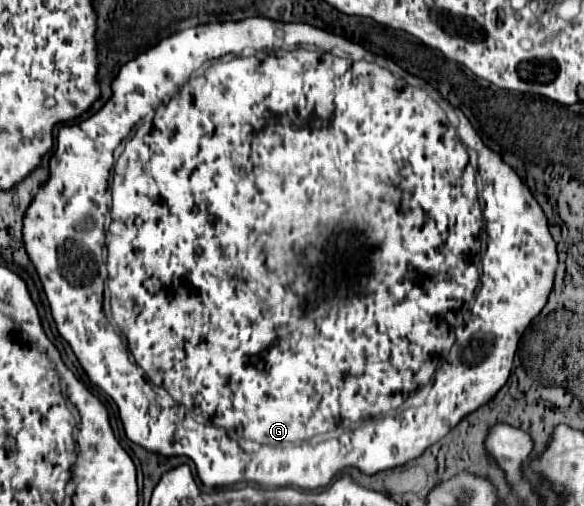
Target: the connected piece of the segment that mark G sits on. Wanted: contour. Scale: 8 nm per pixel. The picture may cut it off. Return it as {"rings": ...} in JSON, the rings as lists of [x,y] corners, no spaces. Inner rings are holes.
{"rings":[[[256,16],[256,17],[253,17],[253,18],[247,18],[247,20],[243,20],[243,22],[223,22],[223,24],[211,24],[211,26],[197,26],[197,28],[191,28],[191,30],[183,30],[183,34],[175,34],[175,38],[163,38],[163,40],[161,40],[161,42],[159,42],[159,44],[157,44],[157,46],[153,46],[153,48],[151,48],[151,50],[147,50],[147,54],[141,54],[141,56],[139,56],[139,58],[135,58],[135,60],[131,60],[131,62],[127,62],[127,66],[123,66],[123,70],[119,70],[119,74],[117,74],[117,78],[115,78],[115,80],[113,80],[113,84],[111,84],[111,88],[113,88],[113,90],[115,90],[115,92],[113,92],[113,98],[111,98],[111,100],[109,100],[109,102],[107,102],[107,104],[105,104],[105,106],[103,106],[103,108],[101,108],[101,110],[99,110],[99,112],[95,112],[95,114],[93,114],[93,116],[89,116],[89,118],[87,118],[87,120],[81,120],[81,122],[77,122],[77,124],[71,124],[71,126],[61,126],[61,128],[59,128],[59,134],[57,134],[57,150],[55,150],[55,154],[53,154],[53,156],[51,156],[51,160],[49,160],[49,170],[51,170],[51,174],[49,174],[49,182],[47,182],[47,184],[45,184],[45,186],[43,186],[43,188],[41,188],[41,190],[39,190],[39,192],[37,192],[37,196],[35,196],[35,200],[33,200],[33,202],[31,202],[31,208],[27,208],[27,214],[25,214],[25,220],[23,220],[23,238],[25,238],[25,250],[27,250],[27,254],[29,254],[29,258],[31,258],[31,262],[33,262],[33,264],[35,264],[35,268],[37,268],[37,274],[39,274],[39,280],[41,280],[41,284],[43,284],[43,290],[45,290],[45,296],[47,296],[47,300],[49,300],[49,306],[51,306],[51,312],[53,312],[53,320],[55,320],[55,322],[57,322],[57,330],[59,330],[59,334],[61,334],[61,336],[63,336],[63,338],[65,338],[65,340],[67,340],[67,342],[69,342],[69,346],[71,346],[71,348],[73,348],[73,352],[75,352],[75,356],[77,356],[77,360],[79,360],[79,362],[81,362],[81,366],[83,366],[83,370],[85,370],[85,372],[87,372],[87,376],[89,376],[89,380],[91,380],[91,382],[93,382],[93,384],[95,384],[95,386],[99,386],[99,388],[101,388],[101,390],[103,390],[103,392],[105,392],[105,394],[109,394],[109,396],[111,396],[111,398],[113,398],[113,400],[115,400],[115,404],[117,404],[117,408],[119,408],[119,416],[121,416],[121,422],[123,422],[123,428],[125,428],[125,434],[127,434],[127,438],[129,438],[129,440],[131,440],[131,442],[135,442],[135,444],[139,444],[139,446],[143,446],[143,448],[145,448],[145,450],[149,450],[149,452],[157,452],[157,454],[163,454],[163,456],[187,456],[187,458],[191,458],[191,460],[193,460],[193,462],[195,462],[195,470],[197,470],[197,476],[199,476],[199,480],[201,480],[201,482],[203,482],[203,484],[205,484],[205,486],[207,486],[207,488],[221,488],[221,486],[231,486],[231,484],[237,484],[237,482],[241,482],[241,480],[243,480],[243,470],[245,470],[245,468],[247,468],[247,466],[249,466],[249,480],[251,480],[251,482],[257,482],[257,484],[261,484],[261,486],[269,486],[269,488],[277,488],[277,486],[297,486],[297,488],[309,488],[309,490],[313,490],[313,488],[323,488],[323,486],[327,486],[327,484],[329,484],[329,482],[331,482],[331,478],[333,478],[333,476],[335,476],[335,474],[337,474],[337,472],[339,472],[339,470],[343,470],[343,468],[351,468],[351,466],[355,466],[355,468],[359,468],[359,470],[361,470],[361,472],[365,472],[365,474],[377,474],[377,472],[381,472],[381,470],[389,470],[389,468],[395,468],[395,466],[401,466],[401,464],[405,464],[405,462],[409,462],[409,460],[413,460],[413,458],[417,458],[417,456],[421,456],[421,454],[423,454],[423,450],[425,450],[425,448],[429,448],[429,446],[431,446],[431,444],[435,444],[435,442],[437,442],[437,440],[441,440],[441,438],[443,438],[443,436],[445,436],[445,434],[447,434],[447,432],[449,432],[449,430],[451,430],[451,428],[455,428],[455,426],[457,426],[457,424],[459,424],[459,422],[461,422],[461,420],[463,420],[463,418],[465,418],[465,416],[467,416],[467,414],[471,414],[471,412],[475,412],[475,410],[477,410],[477,408],[479,408],[479,406],[483,406],[483,404],[485,404],[485,402],[489,402],[489,400],[491,400],[491,398],[493,398],[493,396],[495,396],[495,394],[497,394],[497,392],[499,392],[499,388],[501,388],[501,386],[503,386],[503,384],[505,384],[505,382],[507,382],[507,378],[509,378],[509,372],[511,372],[511,366],[513,366],[513,356],[515,356],[515,350],[517,350],[517,344],[519,344],[519,338],[521,338],[521,334],[523,334],[523,332],[525,332],[525,328],[527,328],[527,326],[529,326],[529,324],[531,324],[531,320],[533,320],[533,318],[535,318],[535,316],[537,316],[537,314],[539,314],[539,312],[541,312],[541,310],[543,310],[543,306],[545,306],[545,302],[547,302],[547,296],[549,296],[549,292],[551,292],[551,288],[553,288],[553,276],[555,276],[555,262],[557,262],[557,252],[555,252],[555,242],[553,242],[553,238],[551,238],[551,234],[549,234],[549,226],[547,226],[547,218],[545,218],[545,214],[543,214],[543,210],[539,210],[539,204],[537,204],[537,202],[535,202],[535,198],[533,198],[533,196],[531,196],[531,192],[529,192],[529,190],[527,190],[527,186],[523,186],[523,182],[521,182],[521,178],[519,178],[519,176],[517,176],[517,174],[515,174],[515,172],[513,172],[513,170],[511,170],[511,168],[509,168],[509,166],[507,166],[507,164],[505,164],[505,162],[503,162],[503,160],[501,160],[501,158],[499,158],[499,156],[495,156],[495,154],[493,154],[493,152],[491,152],[491,150],[487,150],[487,146],[485,146],[485,144],[484,144],[484,143],[483,143],[483,142],[481,142],[481,138],[479,138],[479,136],[477,136],[477,132],[476,132],[476,131],[475,131],[475,129],[474,129],[474,128],[471,128],[471,124],[470,124],[470,122],[469,122],[469,121],[468,121],[468,120],[467,120],[467,118],[466,118],[466,117],[464,117],[464,116],[463,116],[463,117],[461,117],[461,118],[460,118],[460,123],[459,123],[459,126],[458,126],[458,128],[457,128],[457,132],[455,132],[455,128],[451,128],[451,124],[449,124],[449,122],[447,122],[447,118],[445,118],[445,112],[443,112],[443,110],[442,110],[442,108],[444,108],[444,105],[443,105],[443,103],[444,103],[444,100],[445,100],[445,99],[443,99],[443,98],[442,98],[442,97],[441,97],[441,95],[440,95],[440,93],[439,93],[439,92],[438,92],[438,91],[437,91],[437,90],[436,90],[436,89],[435,89],[435,88],[433,88],[433,87],[432,87],[432,86],[431,86],[431,85],[430,85],[430,84],[429,84],[429,83],[427,83],[427,82],[425,82],[425,81],[424,81],[424,80],[423,80],[423,79],[421,79],[421,78],[419,78],[419,77],[417,77],[417,76],[414,76],[414,75],[412,75],[412,74],[411,74],[411,75],[407,75],[407,78],[409,78],[409,79],[410,79],[410,76],[411,76],[411,84],[407,84],[407,81],[406,81],[406,80],[405,80],[405,79],[404,79],[404,78],[399,78],[399,77],[397,77],[397,76],[396,76],[396,75],[394,75],[394,74],[393,74],[393,73],[392,73],[392,72],[389,72],[389,70],[388,70],[388,69],[387,69],[387,63],[388,63],[388,61],[389,61],[389,60],[388,60],[388,59],[387,59],[387,58],[384,58],[384,57],[382,57],[382,56],[378,56],[378,55],[375,55],[375,54],[373,54],[373,53],[372,53],[372,52],[370,52],[370,51],[368,51],[368,50],[366,50],[366,49],[365,49],[365,48],[364,48],[364,47],[363,47],[363,46],[362,46],[362,45],[360,45],[360,44],[357,44],[357,43],[354,43],[354,42],[353,42],[353,44],[355,44],[355,46],[359,46],[359,48],[361,48],[361,58],[363,58],[363,60],[357,60],[357,62],[355,62],[355,60],[351,60],[351,58],[341,58],[341,56],[333,56],[333,54],[331,54],[331,50],[333,50],[333,48],[335,48],[335,42],[339,42],[339,38],[344,38],[344,37],[342,37],[342,36],[339,36],[339,35],[336,35],[336,34],[333,34],[333,33],[332,33],[332,32],[329,32],[329,31],[327,31],[327,30],[323,30],[323,29],[321,29],[321,28],[317,28],[317,27],[315,27],[315,26],[312,26],[312,25],[309,25],[309,24],[304,24],[304,23],[295,23],[295,22],[292,22],[292,23],[284,23],[284,22],[278,22],[278,21],[275,21],[275,20],[269,20],[269,18],[261,18],[261,17],[260,17],[260,16]],[[205,60],[219,60],[219,62],[211,62],[211,66],[207,66],[207,68],[205,68],[205,70],[201,70],[201,68],[199,68],[199,64],[203,64],[203,62],[205,62]],[[181,86],[183,86],[183,90],[179,90],[179,94],[175,94],[175,98],[171,98],[171,100],[169,100],[169,102],[167,102],[167,104],[163,104],[163,98],[167,98],[167,94],[171,94],[171,92],[173,92],[173,90],[175,90],[175,88],[181,88]],[[151,110],[155,110],[155,116],[153,116],[153,120],[149,120],[149,122],[145,122],[145,124],[141,124],[141,126],[139,126],[139,128],[137,128],[137,132],[135,132],[135,136],[133,136],[133,138],[131,138],[131,140],[127,140],[127,144],[125,144],[125,152],[123,152],[123,154],[121,154],[121,158],[119,158],[119,160],[117,160],[117,161],[116,161],[116,163],[115,163],[115,159],[114,159],[114,156],[113,156],[113,153],[114,153],[114,150],[115,150],[115,146],[119,146],[119,142],[121,142],[121,140],[123,140],[123,138],[127,138],[127,136],[129,136],[129,132],[131,132],[131,130],[133,130],[133,128],[134,128],[134,127],[135,127],[135,126],[136,126],[136,125],[137,125],[137,122],[139,122],[139,120],[141,120],[141,118],[143,118],[143,116],[145,116],[145,114],[149,114],[149,112],[151,112]],[[459,140],[461,140],[461,142],[463,142],[463,144],[465,144],[465,146],[467,146],[467,148],[471,148],[471,150],[475,150],[475,152],[477,152],[477,164],[479,164],[479,176],[481,176],[481,180],[483,180],[483,216],[481,216],[481,206],[479,206],[479,196],[477,196],[477,188],[475,188],[475,170],[473,170],[473,168],[467,168],[467,164],[469,164],[469,158],[467,158],[467,150],[465,150],[465,146],[463,146],[463,144],[461,144],[461,142],[459,142]],[[112,168],[113,168],[113,169],[114,169],[114,175],[113,175],[113,177],[115,177],[115,178],[114,178],[114,180],[113,180],[113,183],[112,183],[112,185],[111,185],[111,193],[112,193],[112,207],[111,207],[111,209],[110,209],[110,214],[111,214],[111,218],[113,218],[113,222],[111,222],[111,226],[109,226],[109,236],[107,236],[107,250],[109,250],[109,256],[107,256],[107,270],[109,270],[109,290],[111,290],[111,310],[113,310],[113,322],[115,322],[115,324],[117,324],[117,328],[119,328],[119,330],[121,330],[121,334],[123,334],[123,336],[125,336],[125,338],[127,338],[127,342],[129,342],[129,350],[131,350],[131,354],[133,354],[133,356],[135,356],[135,362],[137,362],[137,364],[139,364],[139,366],[141,366],[141,368],[143,368],[143,370],[145,370],[145,374],[147,374],[147,376],[149,376],[149,380],[151,380],[151,382],[153,382],[153,384],[155,384],[155,386],[161,386],[161,388],[163,388],[163,390],[165,390],[165,392],[167,392],[167,394],[169,394],[169,396],[167,396],[167,394],[165,394],[165,396],[159,396],[159,394],[155,394],[155,392],[153,392],[153,388],[151,388],[151,384],[149,384],[149,382],[147,382],[147,376],[145,376],[145,374],[143,374],[143,370],[139,370],[139,366],[137,366],[137,364],[131,364],[131,362],[129,362],[129,358],[127,358],[127,348],[125,348],[125,346],[123,346],[123,342],[121,342],[121,336],[119,336],[119,334],[117,334],[117,332],[115,332],[115,328],[113,328],[113,324],[111,324],[111,322],[109,322],[109,320],[107,320],[107,316],[105,316],[105,312],[103,312],[103,282],[105,282],[105,280],[107,280],[107,270],[105,270],[105,262],[103,262],[103,258],[101,258],[101,250],[103,250],[103,246],[105,246],[105,228],[103,228],[103,222],[105,222],[105,192],[107,192],[107,189],[108,189],[108,186],[109,186],[109,180],[110,180],[110,178],[111,178],[111,171],[112,171]],[[483,218],[485,218],[485,226],[487,226],[487,230],[485,230],[485,232],[487,232],[487,252],[485,252],[485,256],[483,256],[483,274],[481,274],[481,280],[479,280],[479,266],[481,266],[481,240],[479,240],[479,234],[481,234],[481,226],[483,226]],[[473,290],[475,290],[475,302],[473,302],[473,306],[471,306],[471,310],[469,310],[469,316],[467,316],[467,320],[465,320],[465,318],[463,318],[463,320],[461,320],[461,322],[459,322],[459,324],[461,324],[461,328],[459,328],[459,334],[455,334],[455,322],[457,322],[457,314],[459,314],[459,312],[461,312],[461,308],[465,308],[465,306],[467,306],[467,302],[469,302],[469,300],[471,300],[471,296],[473,296]],[[287,332],[289,332],[289,334],[291,334],[291,338],[293,338],[293,342],[291,342],[291,340],[287,340],[287,338],[285,338],[285,336],[287,336]],[[431,378],[433,378],[433,384],[431,384],[431,388],[429,388],[429,390],[427,390],[427,396],[425,396],[425,400],[423,400],[423,402],[421,402],[421,404],[411,404],[411,406],[409,406],[409,408],[401,408],[401,404],[403,404],[403,402],[405,402],[405,398],[407,398],[407,396],[411,396],[411,394],[415,394],[415,390],[417,390],[417,388],[419,388],[419,386],[425,386],[425,384],[429,384],[429,382],[431,382]],[[353,422],[359,422],[359,426],[357,426],[357,428],[355,428],[355,430],[349,430],[349,426],[351,426],[351,424],[353,424]],[[339,428],[345,428],[345,432],[343,432],[343,434],[339,434],[339,436],[337,436],[337,438],[331,438],[331,440],[323,440],[323,442],[315,442],[315,444],[305,444],[305,442],[307,442],[307,440],[309,440],[309,438],[313,438],[313,436],[317,436],[317,434],[325,434],[325,432],[331,432],[331,430],[339,430]]]}

